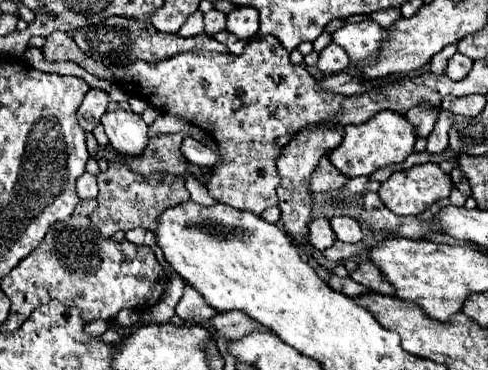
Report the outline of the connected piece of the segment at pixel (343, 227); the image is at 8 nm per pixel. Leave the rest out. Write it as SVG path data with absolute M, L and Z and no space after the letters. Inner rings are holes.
M332 217L330 225L332 225L332 229L334 229L334 233L340 241L346 241L346 243L362 241L362 229L360 229L360 223L356 219L352 219L352 217Z

